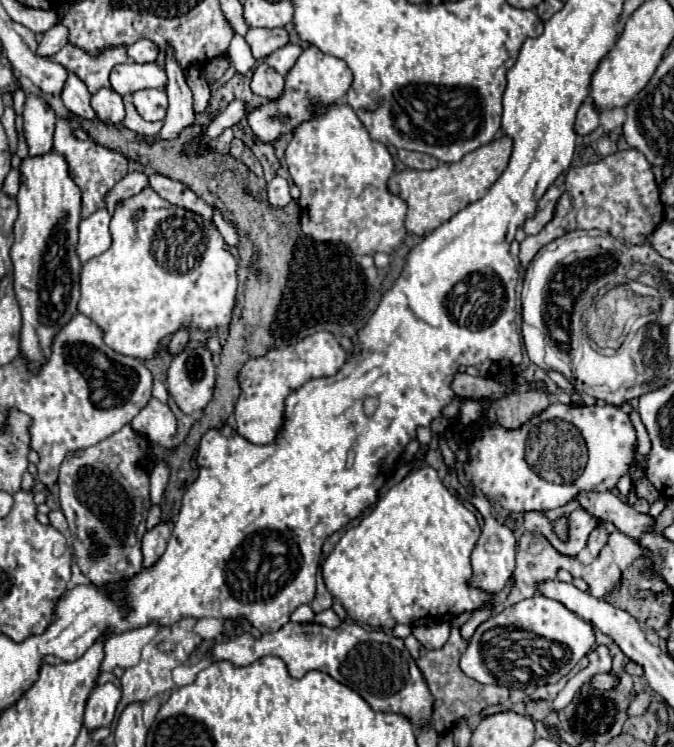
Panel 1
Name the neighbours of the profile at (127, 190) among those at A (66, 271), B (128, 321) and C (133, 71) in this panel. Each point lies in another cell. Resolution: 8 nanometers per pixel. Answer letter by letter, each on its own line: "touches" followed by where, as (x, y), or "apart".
A: apart
B: touches (136, 193)
C: apart

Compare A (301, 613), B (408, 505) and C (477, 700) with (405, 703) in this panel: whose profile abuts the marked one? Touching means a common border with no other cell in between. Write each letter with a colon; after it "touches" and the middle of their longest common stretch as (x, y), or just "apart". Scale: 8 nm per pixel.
A: touches (301, 622)
B: touches (355, 622)
C: touches (422, 674)

